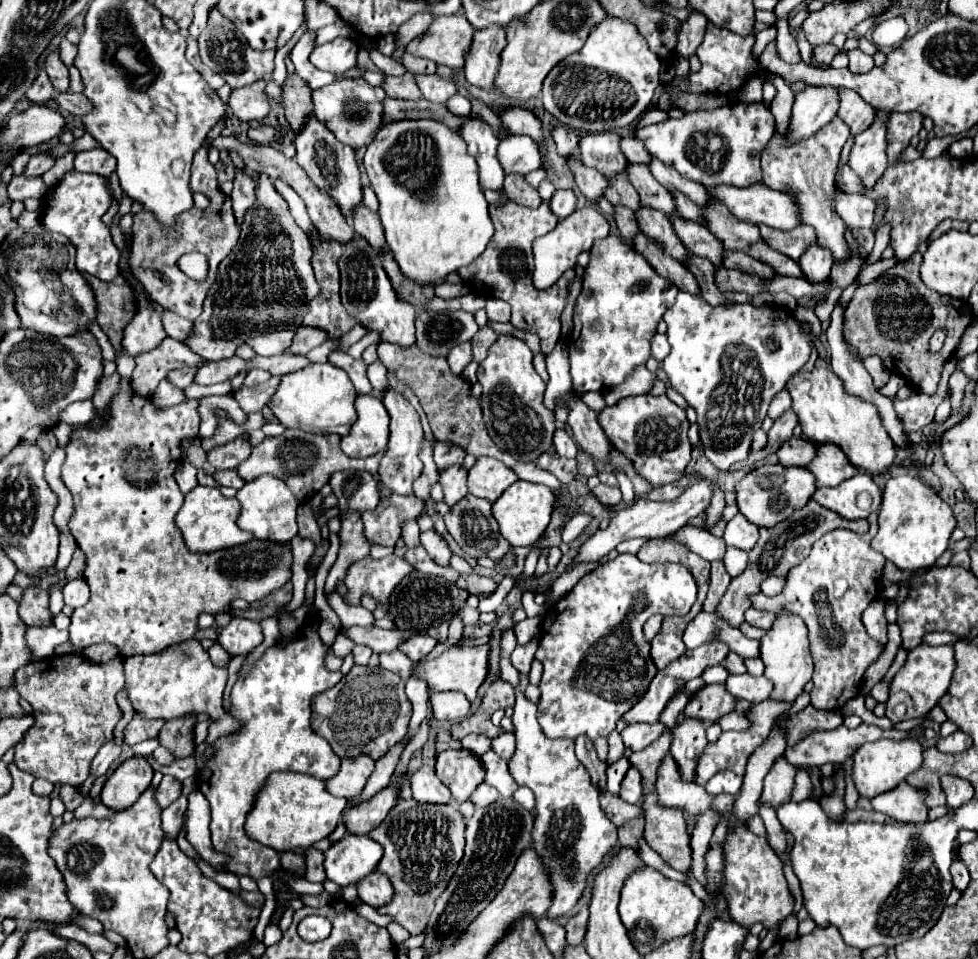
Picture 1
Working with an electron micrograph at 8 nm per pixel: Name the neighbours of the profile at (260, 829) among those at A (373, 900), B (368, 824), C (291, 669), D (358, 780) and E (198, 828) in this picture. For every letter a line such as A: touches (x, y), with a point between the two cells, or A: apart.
A: apart
B: touches (342, 812)
C: touches (256, 800)
D: touches (332, 793)
E: apart

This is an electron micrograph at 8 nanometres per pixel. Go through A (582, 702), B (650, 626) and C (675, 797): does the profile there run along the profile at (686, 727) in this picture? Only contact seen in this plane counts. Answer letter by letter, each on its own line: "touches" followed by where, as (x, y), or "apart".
A: apart
B: apart
C: touches (678, 771)

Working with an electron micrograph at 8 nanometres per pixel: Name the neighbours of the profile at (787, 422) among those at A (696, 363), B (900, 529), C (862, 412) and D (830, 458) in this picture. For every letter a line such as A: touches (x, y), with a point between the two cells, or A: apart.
A: touches (740, 461)
B: apart
C: touches (795, 414)
D: apart

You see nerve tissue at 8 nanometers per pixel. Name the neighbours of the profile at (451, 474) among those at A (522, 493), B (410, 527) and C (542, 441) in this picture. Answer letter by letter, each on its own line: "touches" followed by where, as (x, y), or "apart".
A: apart
B: apart
C: apart

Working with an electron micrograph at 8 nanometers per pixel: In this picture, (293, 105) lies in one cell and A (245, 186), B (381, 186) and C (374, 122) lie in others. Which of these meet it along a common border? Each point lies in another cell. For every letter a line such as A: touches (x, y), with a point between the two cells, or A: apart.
A: apart
B: apart
C: touches (312, 101)

